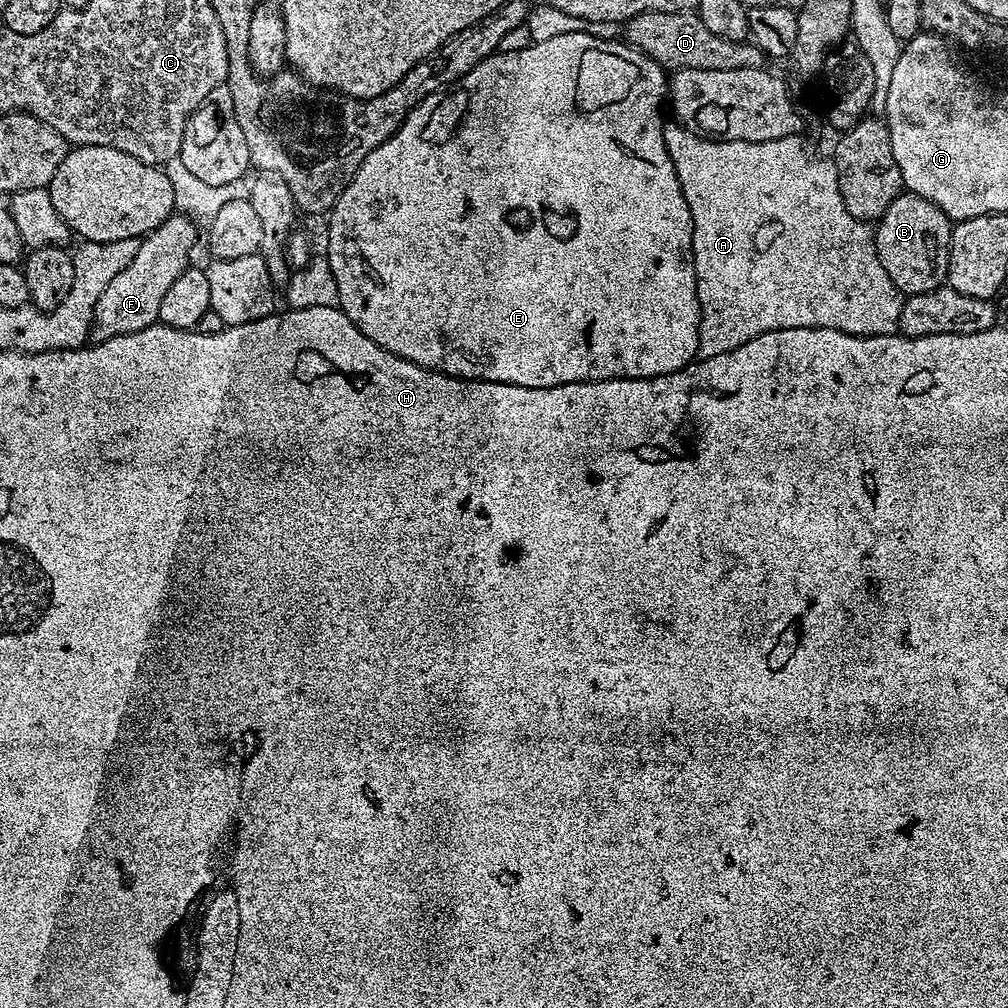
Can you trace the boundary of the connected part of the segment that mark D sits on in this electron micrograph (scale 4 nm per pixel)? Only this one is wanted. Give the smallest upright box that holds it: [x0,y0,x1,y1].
[622,11,766,70]

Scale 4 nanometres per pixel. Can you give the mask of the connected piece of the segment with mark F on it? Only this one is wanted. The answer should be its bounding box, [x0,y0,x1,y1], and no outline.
[91,214,195,342]

